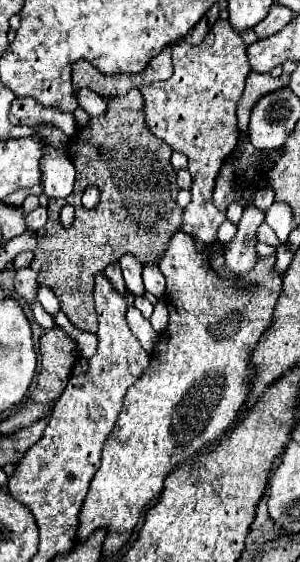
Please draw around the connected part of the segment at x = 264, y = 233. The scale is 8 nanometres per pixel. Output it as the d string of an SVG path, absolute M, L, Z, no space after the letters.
M263 223L258 229L258 241L269 243L275 247L279 246L279 240L274 231L266 223Z

